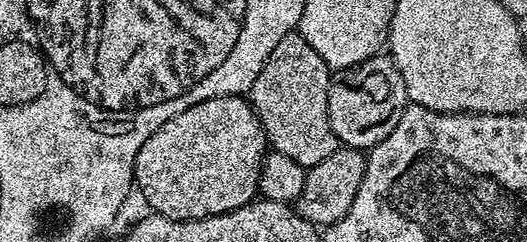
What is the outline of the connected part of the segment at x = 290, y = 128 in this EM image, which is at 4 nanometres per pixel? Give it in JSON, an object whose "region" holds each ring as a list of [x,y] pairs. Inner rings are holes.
{"region":[[[294,30],[274,45],[274,53],[266,57],[266,65],[262,65],[262,73],[258,73],[250,92],[252,108],[256,110],[271,150],[286,153],[286,157],[298,161],[298,165],[306,169],[330,157],[338,146],[328,116],[329,78],[330,68],[326,61],[314,53],[314,45],[310,45],[299,30]]]}

